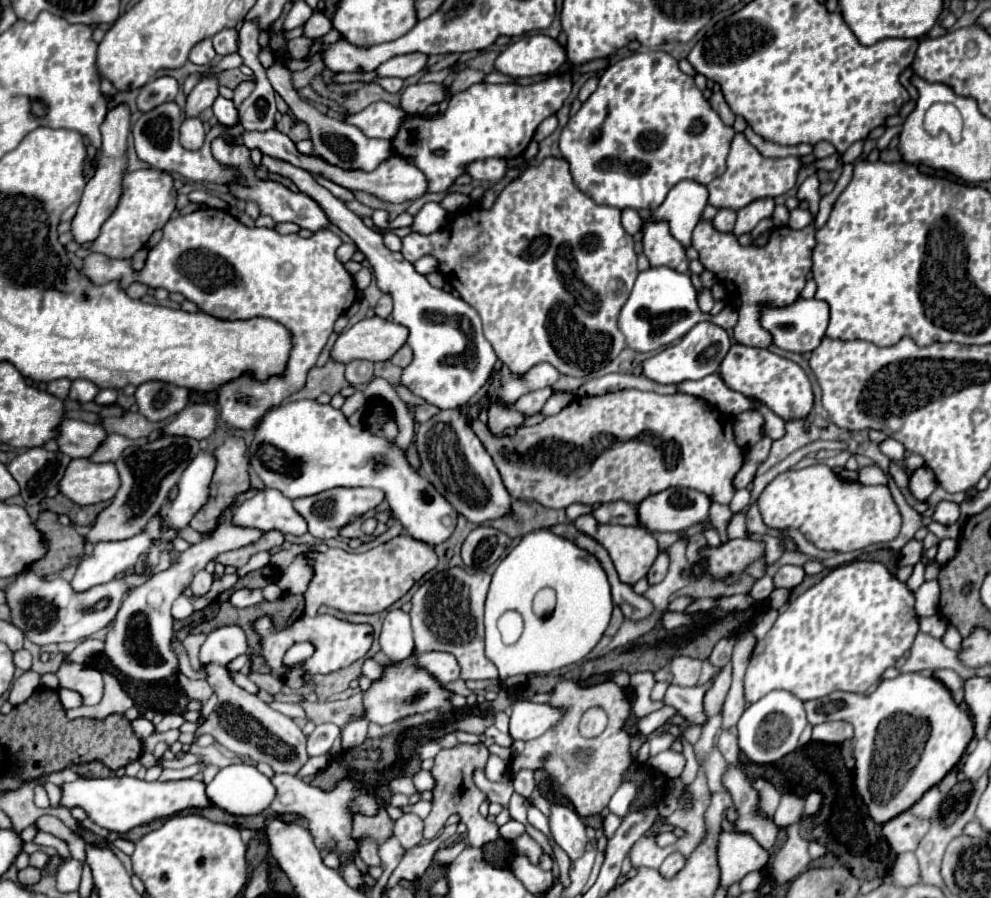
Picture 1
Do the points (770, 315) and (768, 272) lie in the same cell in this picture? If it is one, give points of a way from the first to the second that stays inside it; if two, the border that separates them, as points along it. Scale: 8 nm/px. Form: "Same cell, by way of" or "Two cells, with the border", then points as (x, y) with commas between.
Two cells, with the border (772, 343), (772, 336), (764, 328), (761, 328), (759, 322), (760, 305), (762, 303), (769, 303), (773, 306), (785, 307), (792, 304), (801, 295)

